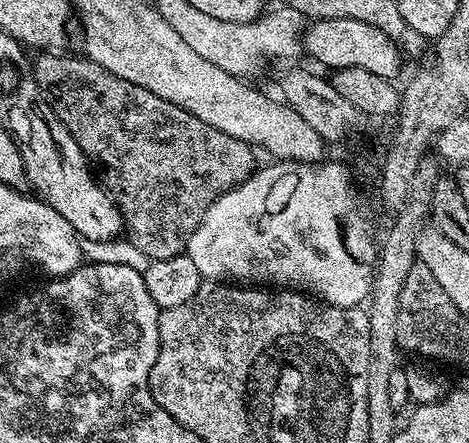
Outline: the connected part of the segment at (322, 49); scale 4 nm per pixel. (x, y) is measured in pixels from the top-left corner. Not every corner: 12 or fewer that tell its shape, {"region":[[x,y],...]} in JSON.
{"region":[[357,19],[312,20],[301,45],[331,71],[391,79],[399,46]]}

